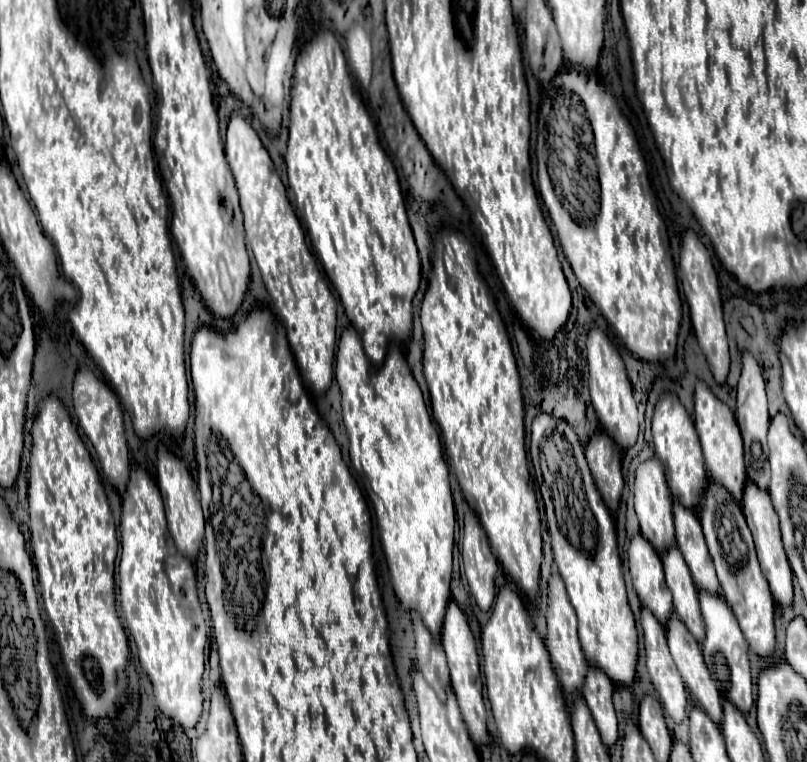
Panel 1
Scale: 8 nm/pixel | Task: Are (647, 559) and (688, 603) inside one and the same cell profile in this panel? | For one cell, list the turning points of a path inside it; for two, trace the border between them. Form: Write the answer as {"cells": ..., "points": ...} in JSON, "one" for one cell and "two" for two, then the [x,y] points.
{"cells":"two","points":[[660,556],[663,564],[666,586],[670,589],[670,592],[672,593],[674,614]]}

